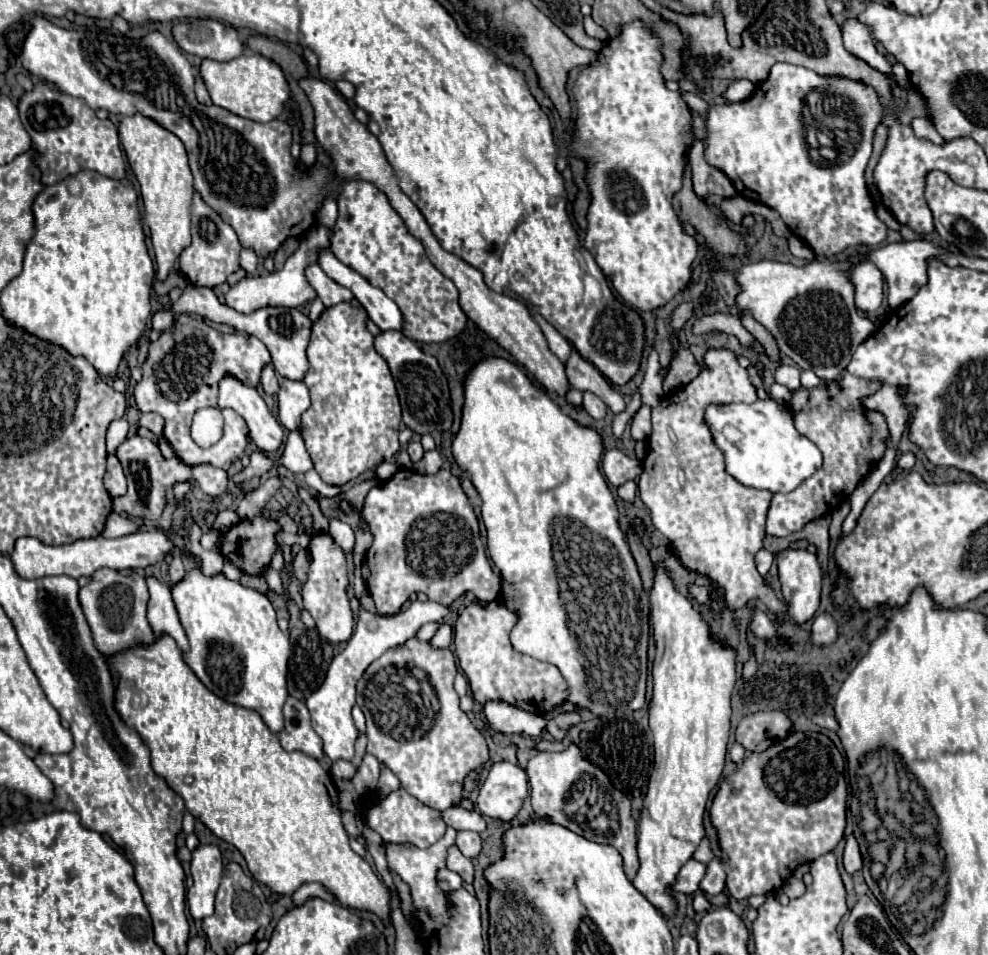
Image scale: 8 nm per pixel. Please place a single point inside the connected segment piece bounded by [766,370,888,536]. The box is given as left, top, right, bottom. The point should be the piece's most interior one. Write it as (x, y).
(851, 438)

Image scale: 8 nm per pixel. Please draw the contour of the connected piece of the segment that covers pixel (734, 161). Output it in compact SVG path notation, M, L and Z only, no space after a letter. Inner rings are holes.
M778 62L772 66L770 76L756 86L752 98L746 102L712 106L708 110L704 158L732 180L740 196L774 208L784 224L798 238L806 240L816 254L832 258L846 246L874 246L886 238L886 224L876 216L864 182L874 130L880 122L882 106L870 86L846 82L846 78L822 78L804 66ZM814 90L852 96L860 126L858 162L820 166L810 160L804 140L802 110L806 106L806 96Z

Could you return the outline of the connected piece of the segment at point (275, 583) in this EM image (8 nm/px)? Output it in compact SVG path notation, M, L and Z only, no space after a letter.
M268 568L266 572L264 572L264 578L266 578L266 582L268 582L268 586L270 586L270 590L274 590L278 596L282 596L284 594L284 586L282 586L282 578L280 578L280 574L274 570L274 568Z

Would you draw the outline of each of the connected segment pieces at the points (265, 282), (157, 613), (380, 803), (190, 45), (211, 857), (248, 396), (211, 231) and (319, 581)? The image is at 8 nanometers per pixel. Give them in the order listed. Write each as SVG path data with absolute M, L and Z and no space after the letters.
M312 226L306 232L306 238L300 238L300 246L298 250L286 260L284 268L278 272L270 272L268 276L246 276L242 278L238 284L230 286L230 290L226 292L226 306L234 308L240 314L250 314L258 308L264 306L286 306L286 308L298 308L310 300L316 298L314 288L308 284L306 276L304 276L304 268L310 262L316 262L318 258L318 250L320 248L328 248L330 246L330 228L326 226Z
M146 576L148 582L148 590L150 590L150 602L148 602L148 622L154 630L154 634L170 634L176 644L180 646L180 650L188 650L188 642L186 642L186 634L184 628L178 620L174 602L172 602L172 594L170 588L166 584L162 584L160 580Z
M402 786L386 794L386 798L378 796L376 792L366 792L360 796L360 806L364 812L364 822L374 832L378 832L386 844L400 842L400 844L414 844L418 848L428 848L434 842L438 842L446 832L446 824L442 822L442 812L422 804L420 800L410 796Z
M200 20L200 22L194 22L194 24L180 22L172 28L172 34L174 34L178 46L184 52L196 54L198 58L212 58L212 60L218 60L218 62L228 62L228 60L246 52L246 42L240 38L238 30L232 28L232 26L226 26L218 20Z
M200 844L192 852L190 874L194 884L186 892L186 902L194 920L202 920L214 912L214 896L222 880L222 870L222 852L216 844Z
M224 374L218 384L218 404L220 408L236 410L248 424L250 440L266 454L280 450L282 446L282 426L270 414L266 402L254 386L244 384L232 374Z
M196 192L194 204L192 204L192 242L186 246L180 254L180 272L190 278L194 286L206 286L214 288L216 284L222 284L232 272L240 268L238 256L240 256L240 242L236 232L226 224Z
M314 534L310 542L308 582L302 588L302 598L304 598L304 610L308 610L310 616L316 620L316 628L320 636L324 636L332 644L346 642L354 632L354 618L352 618L346 586L348 586L348 576L346 576L344 552L332 540L330 534Z

